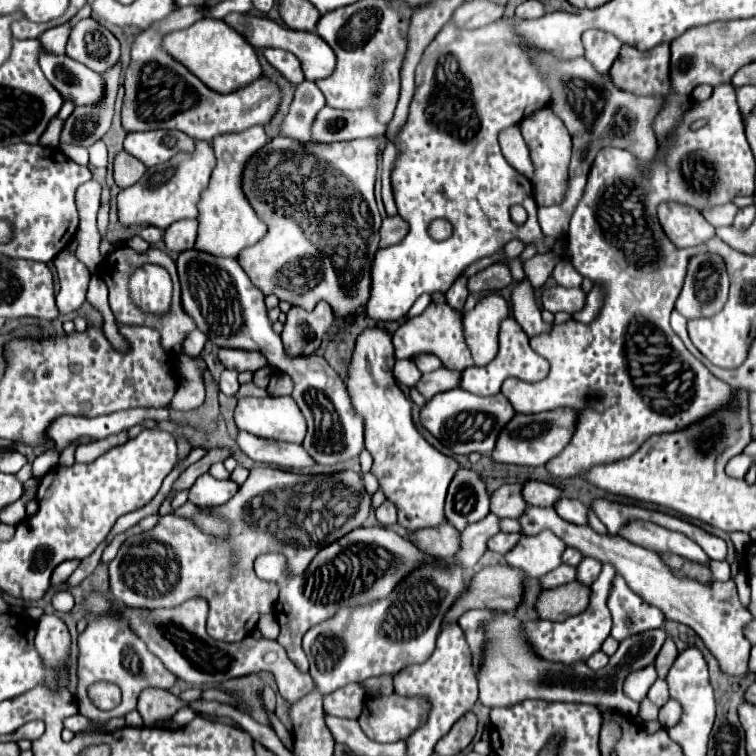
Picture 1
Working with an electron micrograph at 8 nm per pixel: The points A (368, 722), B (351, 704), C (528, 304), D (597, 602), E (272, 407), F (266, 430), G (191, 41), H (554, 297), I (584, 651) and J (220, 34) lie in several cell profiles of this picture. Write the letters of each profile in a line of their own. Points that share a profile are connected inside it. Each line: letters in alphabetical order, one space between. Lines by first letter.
A
B
C
D I
E F
G J
H

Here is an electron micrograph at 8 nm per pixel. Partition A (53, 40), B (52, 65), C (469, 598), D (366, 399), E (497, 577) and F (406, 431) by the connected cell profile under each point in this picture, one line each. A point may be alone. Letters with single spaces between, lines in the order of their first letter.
A
B
C E
D F

